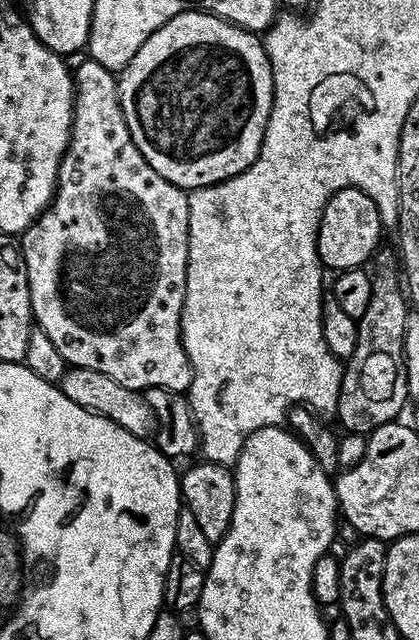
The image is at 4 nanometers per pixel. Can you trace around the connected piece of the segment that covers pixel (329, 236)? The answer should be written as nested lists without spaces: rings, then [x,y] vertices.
[[[340,189],[325,204],[321,210],[321,226],[317,228],[317,254],[322,266],[326,270],[344,271],[347,269],[360,269],[366,263],[365,260],[372,258],[378,252],[377,244],[381,241],[383,226],[381,223],[381,212],[375,207],[371,197],[368,197],[364,189]]]

